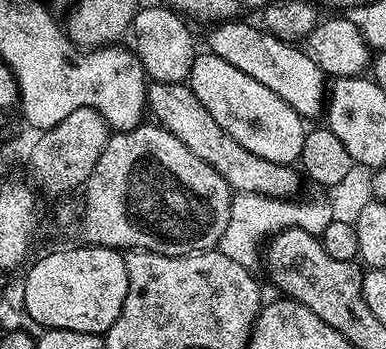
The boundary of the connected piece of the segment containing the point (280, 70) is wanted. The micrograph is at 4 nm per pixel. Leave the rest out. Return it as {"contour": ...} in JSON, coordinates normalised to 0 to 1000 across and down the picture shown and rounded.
{"contour":[[[606,54],[554,69],[544,80],[552,86],[541,95],[539,149],[567,158],[567,169],[588,169],[588,181],[619,192],[619,203],[640,203],[640,215],[681,238],[681,249],[702,249],[702,261],[712,261],[712,272],[723,272],[723,284],[751,301],[782,341],[829,338],[847,301],[847,212],[790,155],[788,138],[640,63]]]}

